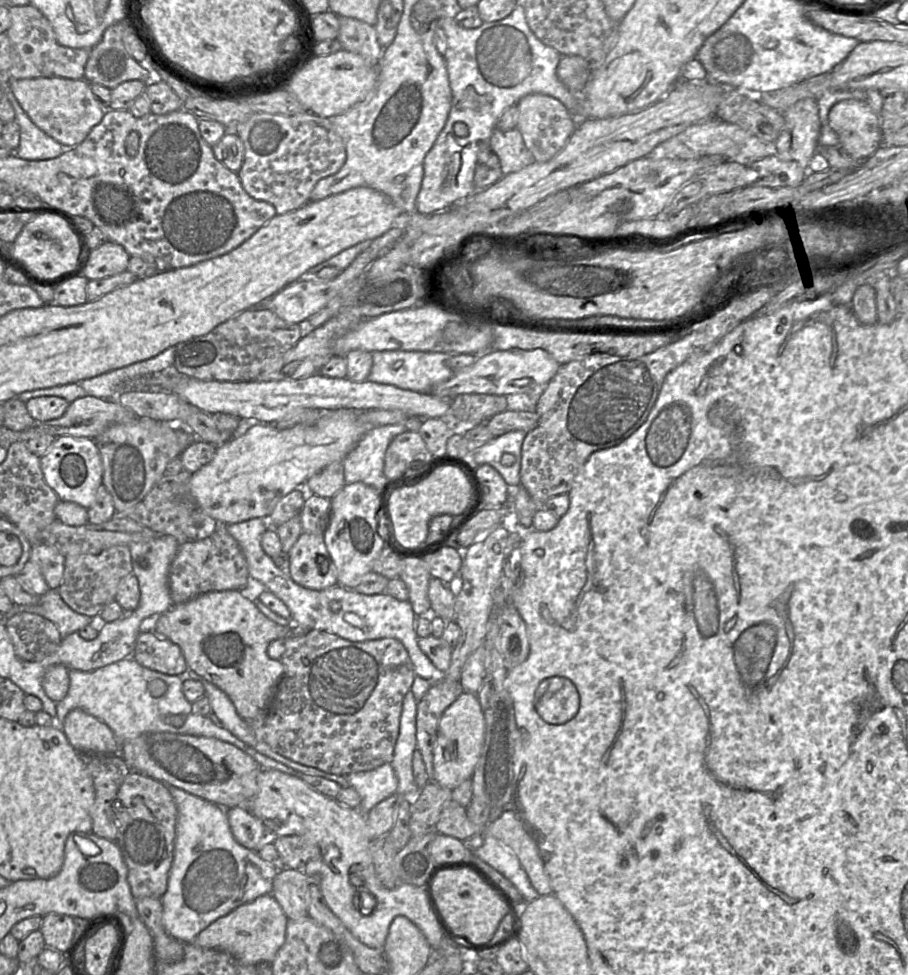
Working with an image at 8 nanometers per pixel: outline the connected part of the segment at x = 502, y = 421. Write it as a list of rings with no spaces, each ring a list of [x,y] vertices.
[[[506,410],[492,416],[485,423],[493,437],[498,437],[513,430],[528,433],[538,426],[538,422],[539,416],[535,411]]]

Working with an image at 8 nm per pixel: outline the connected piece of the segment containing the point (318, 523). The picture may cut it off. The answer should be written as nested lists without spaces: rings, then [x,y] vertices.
[[[308,492],[300,512],[303,532],[324,535],[331,509],[331,499]]]

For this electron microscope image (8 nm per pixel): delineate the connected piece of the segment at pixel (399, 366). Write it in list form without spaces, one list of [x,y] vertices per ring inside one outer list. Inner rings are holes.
[[[403,350],[374,351],[372,352],[373,365],[367,380],[393,385],[400,389],[431,393],[434,385],[453,375],[453,370],[447,365],[447,361],[454,355],[459,354]]]

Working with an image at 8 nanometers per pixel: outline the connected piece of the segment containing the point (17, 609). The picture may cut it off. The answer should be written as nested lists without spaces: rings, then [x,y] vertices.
[[[52,589],[41,596],[39,601],[34,605],[19,605],[14,603],[11,609],[7,613],[4,613],[4,620],[21,612],[37,614],[52,621],[60,632],[61,640],[71,633],[78,632],[92,622],[92,617],[72,610],[63,601],[58,591]]]

